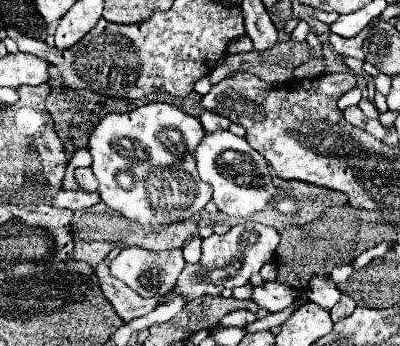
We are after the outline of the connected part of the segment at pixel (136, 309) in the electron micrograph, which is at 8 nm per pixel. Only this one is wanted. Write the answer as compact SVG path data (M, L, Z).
M113 249L97 267L95 267L95 275L99 279L99 287L105 295L105 299L115 307L117 315L129 323L137 317L143 317L147 313L151 313L157 307L157 299L143 299L137 293L133 293L129 287L121 285L119 279L115 279L109 273L109 263L111 259L115 259L119 255L119 249Z

